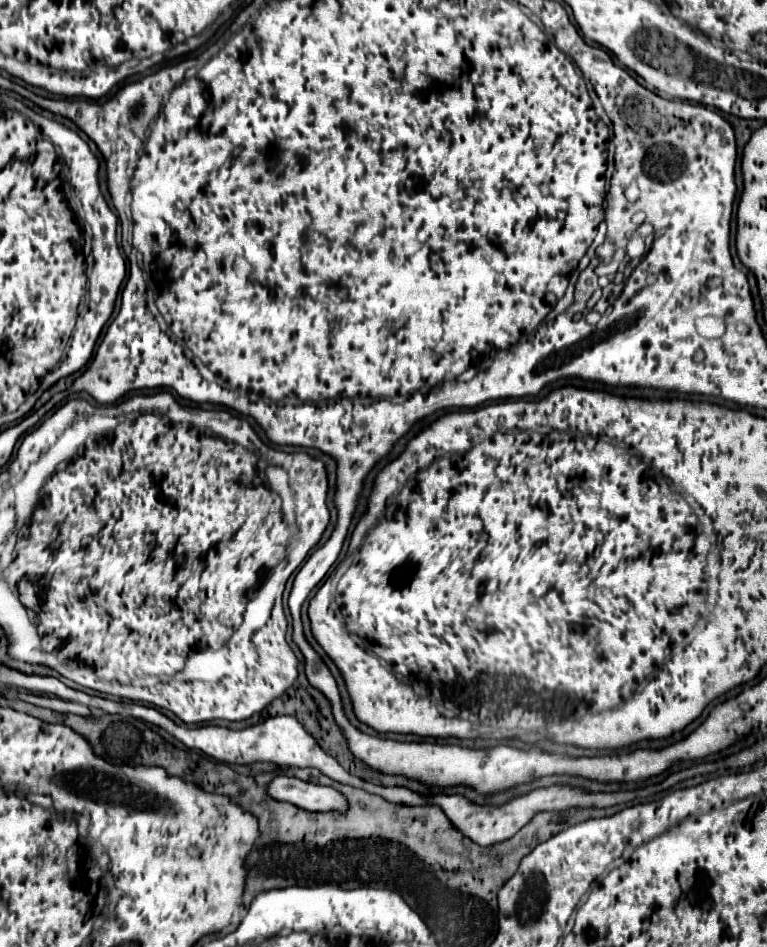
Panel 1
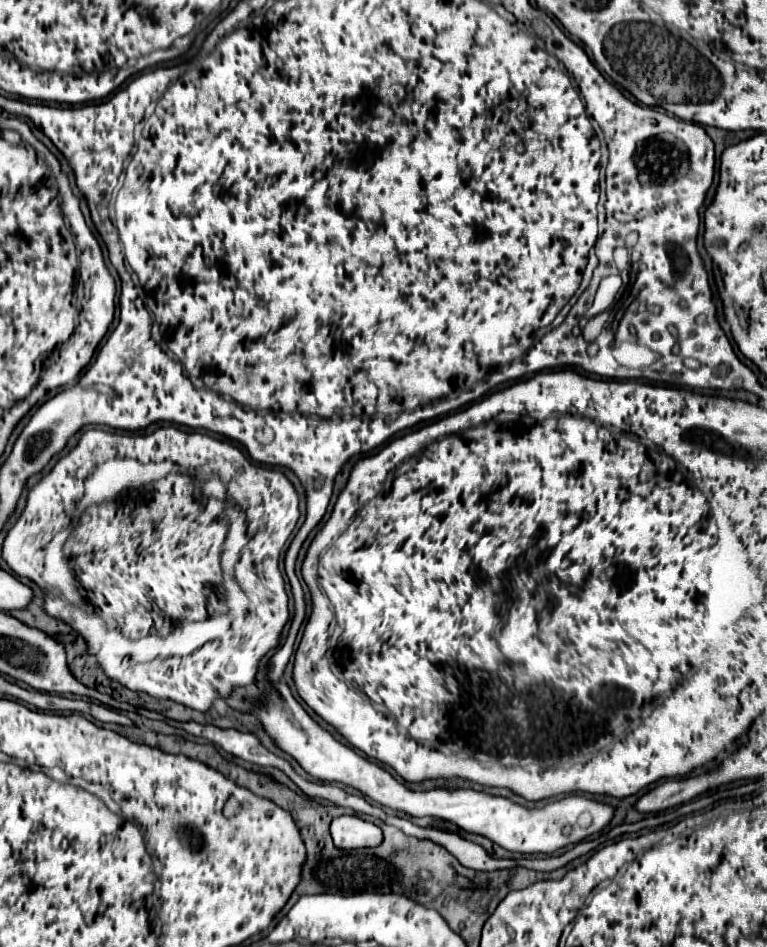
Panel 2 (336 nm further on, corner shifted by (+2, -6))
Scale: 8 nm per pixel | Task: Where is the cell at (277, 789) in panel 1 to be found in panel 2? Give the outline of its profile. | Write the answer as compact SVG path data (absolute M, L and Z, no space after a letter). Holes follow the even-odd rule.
M340 816L332 822L332 838L334 846L342 850L356 850L356 848L374 848L382 842L382 830L358 816Z

